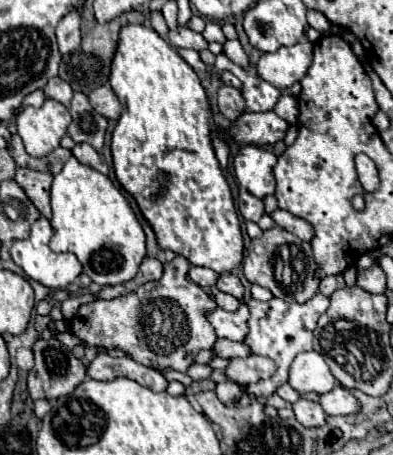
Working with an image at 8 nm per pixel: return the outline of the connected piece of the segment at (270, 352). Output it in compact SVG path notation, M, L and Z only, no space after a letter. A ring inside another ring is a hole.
M315 294L311 300L307 300L305 304L297 304L297 302L287 302L287 300L279 300L279 298L273 298L273 300L267 300L267 302L259 302L259 300L249 300L247 302L249 310L251 310L251 322L249 324L249 334L245 338L245 344L251 348L253 354L261 354L261 356L267 356L271 360L277 362L277 372L273 378L269 380L263 380L263 382L255 382L255 384L249 384L245 386L243 390L249 394L249 396L271 396L281 384L287 382L287 372L289 372L289 366L291 362L295 360L295 356L299 352L305 352L305 350L311 350L313 348L313 330L317 326L317 320L319 316L327 310L329 306L329 298L325 298L323 294Z

